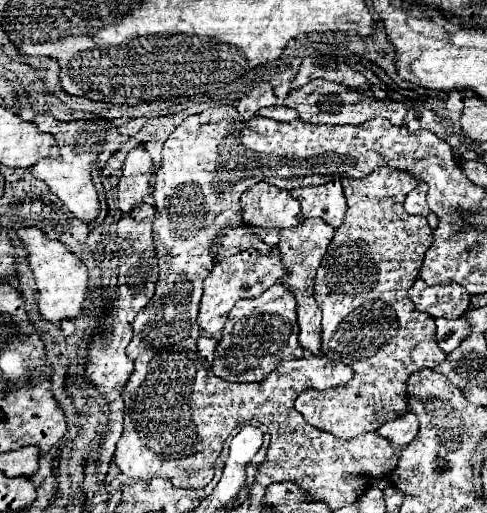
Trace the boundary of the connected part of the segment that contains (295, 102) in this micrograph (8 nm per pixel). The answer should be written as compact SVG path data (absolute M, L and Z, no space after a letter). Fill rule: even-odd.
M311 80L311 84L305 84L297 90L291 90L284 100L289 108L295 108L299 112L299 118L309 124L361 124L369 118L387 118L391 124L402 126L404 117L407 114L407 106L404 103L396 102L391 98L377 100L369 94L361 94L357 90L345 88L341 84L333 84L327 80ZM391 119L394 119L392 122Z

